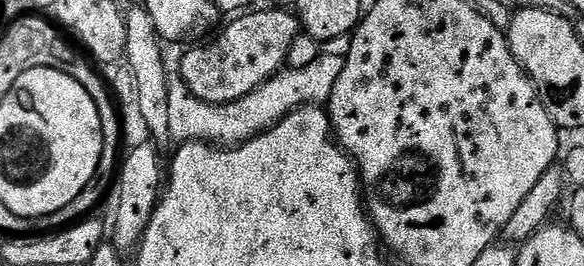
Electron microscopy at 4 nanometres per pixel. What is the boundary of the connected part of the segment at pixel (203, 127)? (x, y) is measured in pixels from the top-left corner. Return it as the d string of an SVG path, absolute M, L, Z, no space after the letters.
M324 52L316 57L313 63L300 69L287 67L266 84L256 88L254 92L248 93L238 101L226 103L202 101L194 96L179 78L171 79L168 85L171 139L178 140L177 143L180 144L204 141L222 148L231 148L248 142L249 139L276 126L288 114L292 114L302 106L320 106L327 103L344 67L345 60L341 53Z

